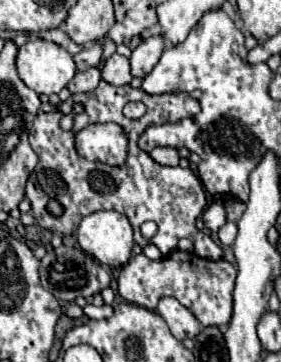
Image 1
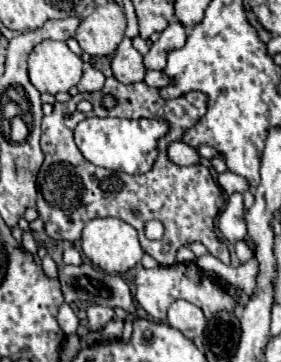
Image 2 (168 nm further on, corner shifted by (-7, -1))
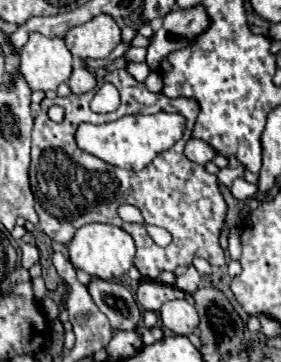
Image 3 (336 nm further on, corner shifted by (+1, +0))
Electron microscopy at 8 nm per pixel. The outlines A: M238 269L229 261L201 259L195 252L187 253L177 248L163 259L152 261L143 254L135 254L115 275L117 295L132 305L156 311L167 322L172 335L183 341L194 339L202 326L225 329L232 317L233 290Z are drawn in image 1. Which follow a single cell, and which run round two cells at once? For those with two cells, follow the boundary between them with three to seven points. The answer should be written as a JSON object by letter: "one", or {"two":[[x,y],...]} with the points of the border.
{"A":{"two":[[156,310],[155,307],[163,296],[174,296],[202,325]]}}

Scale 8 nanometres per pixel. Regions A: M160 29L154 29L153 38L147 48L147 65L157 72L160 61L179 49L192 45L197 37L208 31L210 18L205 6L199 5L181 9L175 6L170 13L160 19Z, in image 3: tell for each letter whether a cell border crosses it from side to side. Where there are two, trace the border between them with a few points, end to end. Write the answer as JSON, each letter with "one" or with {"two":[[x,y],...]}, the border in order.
{"A":"one"}

